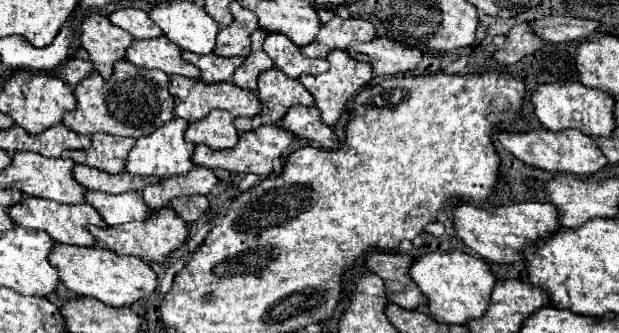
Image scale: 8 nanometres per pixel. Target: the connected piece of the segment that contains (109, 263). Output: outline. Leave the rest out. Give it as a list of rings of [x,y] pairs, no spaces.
[[[55,245],[49,261],[59,269],[59,279],[69,291],[81,297],[95,297],[111,307],[129,307],[139,299],[149,297],[157,287],[157,275],[149,263],[137,257],[119,257],[113,251],[97,245]]]

